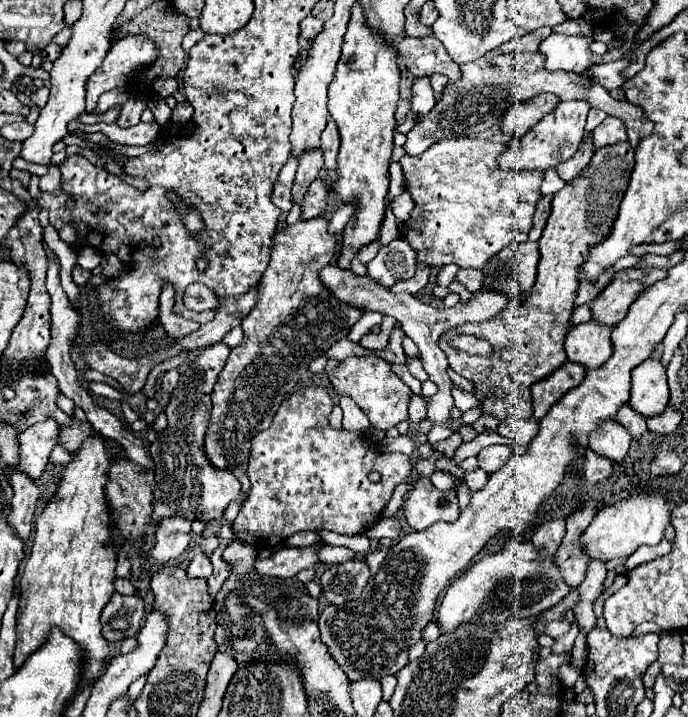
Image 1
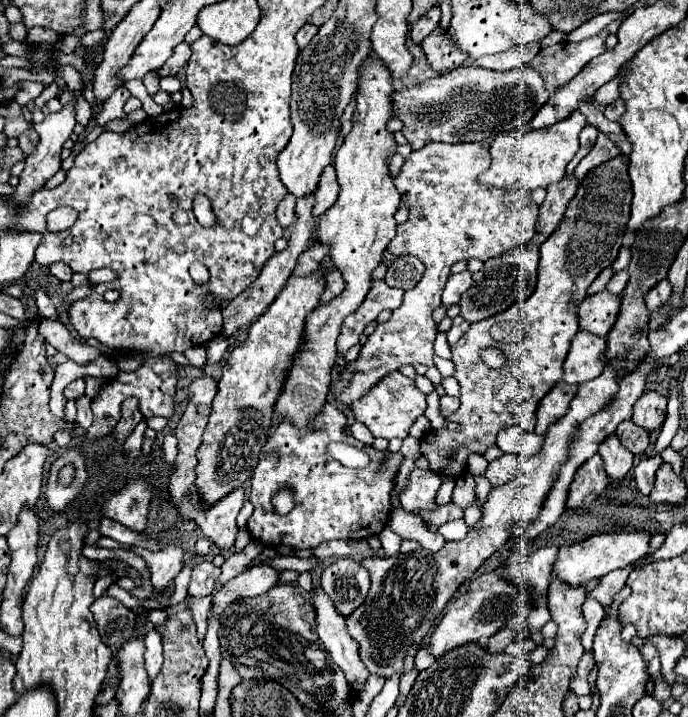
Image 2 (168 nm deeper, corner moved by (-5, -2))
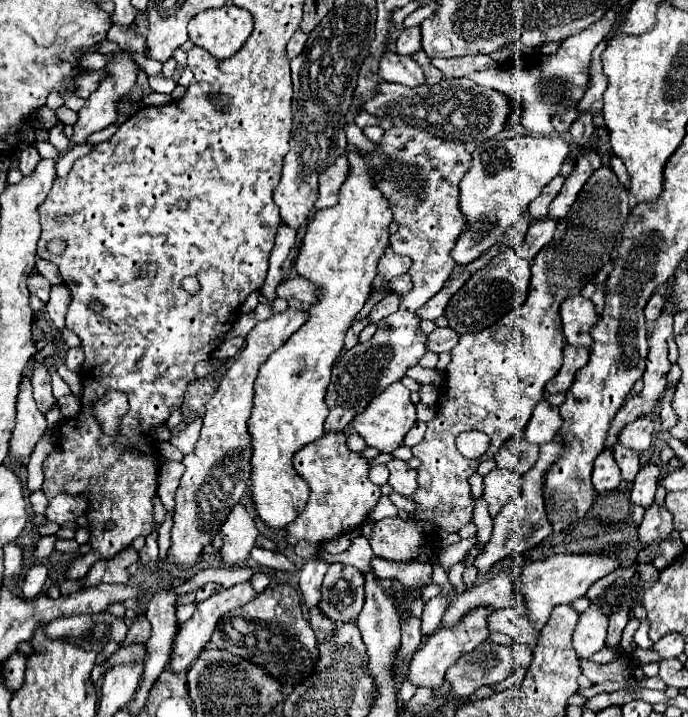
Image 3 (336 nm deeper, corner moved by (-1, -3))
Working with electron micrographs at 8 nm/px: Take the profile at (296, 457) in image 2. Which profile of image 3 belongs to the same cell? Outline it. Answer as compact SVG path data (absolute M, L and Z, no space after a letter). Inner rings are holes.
M324 435L316 443L300 449L294 455L294 467L302 479L310 485L312 493L304 511L286 527L290 545L306 539L310 543L326 543L344 535L346 531L362 525L380 499L380 487L368 479L370 463L358 453L352 453L346 443L346 435Z

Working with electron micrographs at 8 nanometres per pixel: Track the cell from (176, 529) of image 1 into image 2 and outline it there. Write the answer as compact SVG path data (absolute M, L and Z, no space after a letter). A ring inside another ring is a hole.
M168 544L166 548L162 548L158 552L136 546L131 546L130 551L146 560L148 570L150 570L150 582L158 592L162 592L182 570L184 548L180 544Z

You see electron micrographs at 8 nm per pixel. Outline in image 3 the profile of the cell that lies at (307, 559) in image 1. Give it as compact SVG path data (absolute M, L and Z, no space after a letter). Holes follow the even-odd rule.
M246 581L246 583L234 585L234 587L230 587L230 589L218 591L218 593L212 595L210 599L198 603L196 613L194 613L188 621L184 621L184 623L180 625L178 635L176 635L176 639L174 639L174 651L172 651L172 661L170 661L170 663L172 663L172 671L182 673L182 671L190 669L190 665L192 665L192 663L198 659L198 655L202 653L204 645L210 641L212 631L214 631L216 621L220 619L220 615L224 615L224 613L228 613L228 611L232 611L232 609L236 609L236 607L246 605L246 603L252 601L254 597L256 597L256 593L254 593L254 589L250 587L250 583Z

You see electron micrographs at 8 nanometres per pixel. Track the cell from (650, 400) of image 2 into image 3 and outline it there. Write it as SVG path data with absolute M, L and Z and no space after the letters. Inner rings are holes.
M640 417L620 431L618 443L640 453L652 445L652 429L652 421L648 417Z

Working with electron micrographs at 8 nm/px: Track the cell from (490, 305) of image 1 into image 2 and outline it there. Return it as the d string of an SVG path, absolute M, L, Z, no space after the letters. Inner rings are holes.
M336 268L330 270L326 274L326 288L324 288L322 296L320 296L320 304L328 304L332 298L340 296L344 292L344 286L346 286L346 282L344 282L342 274Z

